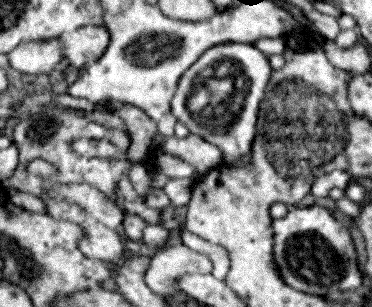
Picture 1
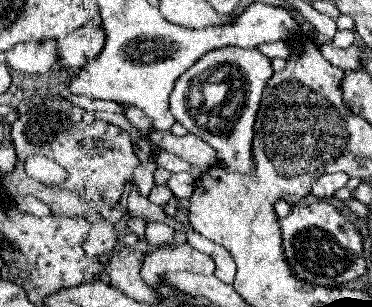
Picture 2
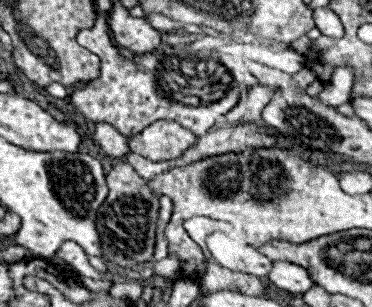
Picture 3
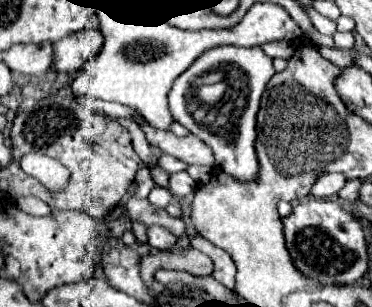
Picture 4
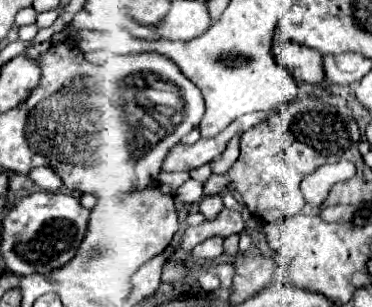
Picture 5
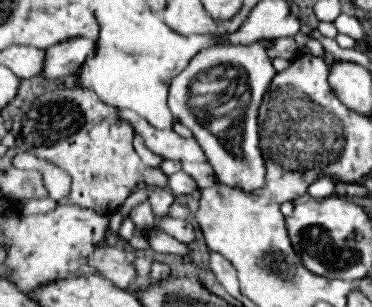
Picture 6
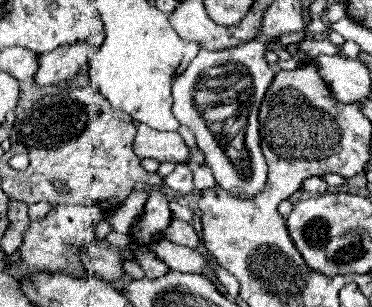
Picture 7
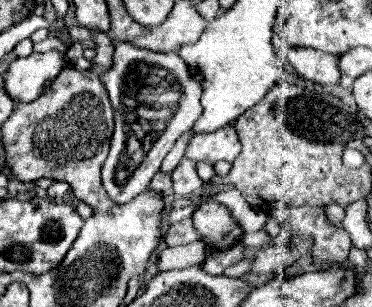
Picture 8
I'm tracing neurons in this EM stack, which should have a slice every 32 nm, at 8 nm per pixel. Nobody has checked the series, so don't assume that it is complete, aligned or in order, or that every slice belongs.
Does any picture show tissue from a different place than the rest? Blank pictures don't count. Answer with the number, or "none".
3

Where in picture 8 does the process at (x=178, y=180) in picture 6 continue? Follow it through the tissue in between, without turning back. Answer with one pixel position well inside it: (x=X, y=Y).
(x=184, y=179)

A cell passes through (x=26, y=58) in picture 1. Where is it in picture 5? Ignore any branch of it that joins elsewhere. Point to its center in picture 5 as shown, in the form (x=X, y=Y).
(x=345, y=69)

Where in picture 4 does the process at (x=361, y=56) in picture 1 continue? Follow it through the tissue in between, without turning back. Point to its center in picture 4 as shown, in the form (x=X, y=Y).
(x=341, y=59)

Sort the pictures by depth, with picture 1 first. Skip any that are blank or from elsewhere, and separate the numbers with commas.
1, 2, 4, 5, 6, 7, 8

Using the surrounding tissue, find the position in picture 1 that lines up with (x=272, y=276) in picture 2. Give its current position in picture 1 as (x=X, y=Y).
(x=265, y=276)

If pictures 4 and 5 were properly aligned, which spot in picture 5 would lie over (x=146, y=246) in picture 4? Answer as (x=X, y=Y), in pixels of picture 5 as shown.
(x=225, y=254)

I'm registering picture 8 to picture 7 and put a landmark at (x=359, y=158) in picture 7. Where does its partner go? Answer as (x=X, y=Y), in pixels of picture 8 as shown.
(x=13, y=163)

